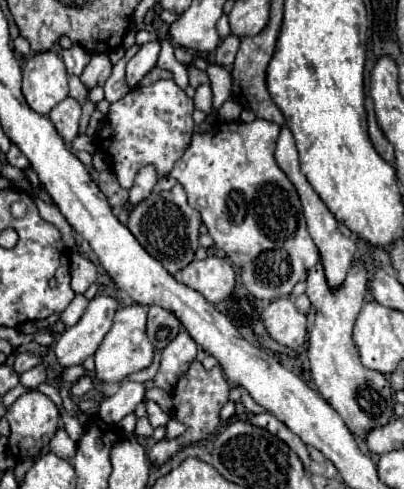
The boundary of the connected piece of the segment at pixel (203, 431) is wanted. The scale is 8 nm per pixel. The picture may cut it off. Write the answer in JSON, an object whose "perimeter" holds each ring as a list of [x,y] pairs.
{"perimeter":[[[193,361],[189,371],[185,375],[179,377],[179,383],[175,385],[173,391],[173,411],[175,411],[175,419],[179,423],[185,425],[185,433],[179,435],[177,439],[169,439],[169,441],[159,441],[151,447],[149,451],[149,461],[153,465],[163,465],[171,455],[177,453],[179,447],[189,445],[189,443],[197,443],[201,439],[207,439],[219,425],[219,411],[221,407],[229,401],[229,383],[223,377],[223,369],[219,365],[215,365],[213,369],[205,369],[201,365],[201,361]]]}

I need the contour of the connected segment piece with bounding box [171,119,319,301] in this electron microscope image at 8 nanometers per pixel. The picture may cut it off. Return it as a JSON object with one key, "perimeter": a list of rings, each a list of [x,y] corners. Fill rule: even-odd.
{"perimeter":[[[255,119],[253,123],[229,123],[209,133],[195,133],[189,149],[175,163],[171,177],[175,177],[187,197],[191,207],[197,205],[197,211],[203,217],[203,223],[209,235],[215,241],[217,249],[223,249],[231,263],[239,269],[243,285],[257,299],[275,299],[289,295],[297,281],[305,281],[307,271],[319,261],[319,251],[305,229],[305,217],[299,203],[299,195],[287,175],[277,167],[273,159],[275,143],[281,127],[277,123]]]}

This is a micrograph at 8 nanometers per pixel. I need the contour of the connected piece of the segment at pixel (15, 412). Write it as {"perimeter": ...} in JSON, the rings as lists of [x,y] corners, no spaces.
{"perimeter":[[[27,391],[23,393],[9,409],[7,409],[7,421],[11,425],[11,435],[9,435],[9,453],[17,459],[23,461],[29,455],[35,455],[37,451],[41,451],[51,437],[55,435],[57,427],[59,427],[59,411],[55,407],[55,403],[43,395],[41,391]]]}

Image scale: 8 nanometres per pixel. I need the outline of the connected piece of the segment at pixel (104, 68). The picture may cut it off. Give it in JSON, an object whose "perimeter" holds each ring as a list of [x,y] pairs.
{"perimeter":[[[95,53],[89,61],[89,65],[85,67],[85,71],[81,73],[81,81],[85,83],[87,89],[93,89],[97,85],[105,85],[105,81],[111,77],[111,69],[113,69],[113,63],[111,63],[109,55]]]}

